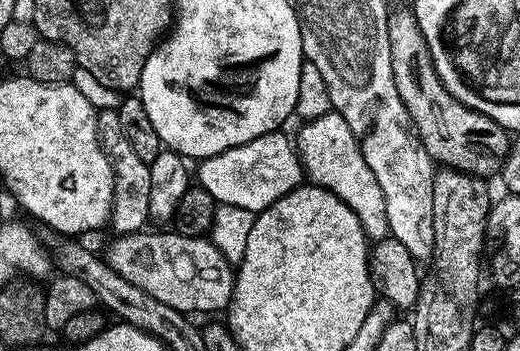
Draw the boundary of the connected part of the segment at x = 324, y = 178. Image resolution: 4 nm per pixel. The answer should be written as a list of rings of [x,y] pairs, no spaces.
[[[330,112],[304,123],[300,128],[302,130],[295,134],[295,145],[301,156],[304,177],[312,185],[327,188],[339,196],[339,200],[359,216],[366,239],[381,242],[390,237],[387,204],[383,200],[379,180],[375,180],[375,172],[371,172],[371,168],[367,168],[367,160],[363,160],[361,145],[351,132],[351,124],[347,124],[343,116]]]

